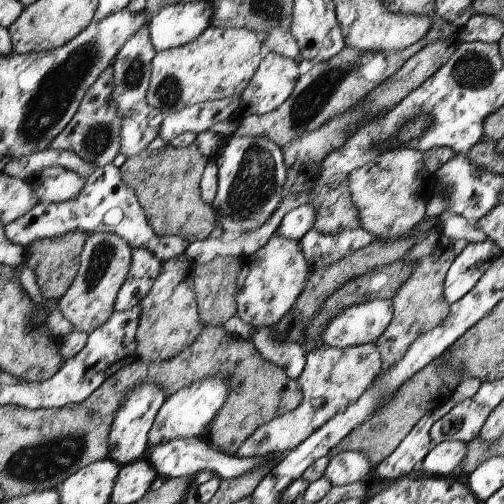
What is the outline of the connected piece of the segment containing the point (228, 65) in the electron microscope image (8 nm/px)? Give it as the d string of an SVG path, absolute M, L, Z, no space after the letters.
M210 26L198 38L186 45L158 52L151 63L151 78L146 94L148 105L160 110L166 116L177 114L179 111L199 103L226 99L244 92L262 64L261 44L260 36L245 27L222 28L221 26Z

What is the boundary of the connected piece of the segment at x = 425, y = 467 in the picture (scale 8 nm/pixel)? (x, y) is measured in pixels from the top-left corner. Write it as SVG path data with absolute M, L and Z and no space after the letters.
M443 441L434 445L422 460L420 469L430 477L456 476L466 456L466 446L461 441Z

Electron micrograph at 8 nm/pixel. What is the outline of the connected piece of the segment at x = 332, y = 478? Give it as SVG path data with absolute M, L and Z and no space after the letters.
M345 451L330 455L325 477L332 487L350 485L367 478L373 472L372 462L359 451Z

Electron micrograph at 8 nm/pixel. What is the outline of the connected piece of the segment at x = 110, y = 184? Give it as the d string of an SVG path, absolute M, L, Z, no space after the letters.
M113 164L98 167L84 180L83 188L74 199L60 203L39 203L33 211L5 227L9 242L28 248L39 239L62 237L71 231L113 233L128 242L132 248L148 248L160 261L184 255L189 243L178 236L158 237L145 219L145 211L139 204L135 191L121 180L119 169Z

